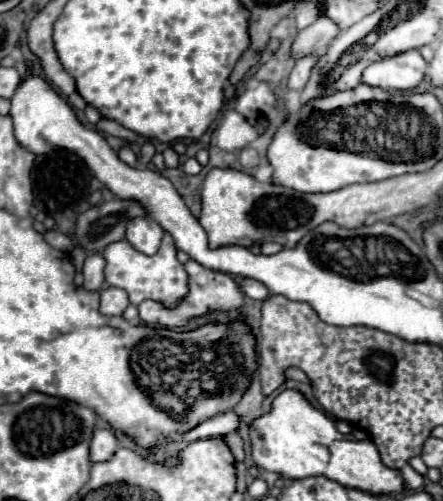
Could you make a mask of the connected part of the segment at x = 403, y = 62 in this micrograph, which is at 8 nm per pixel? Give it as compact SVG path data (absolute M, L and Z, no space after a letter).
M417 51L383 57L363 71L363 81L371 87L389 91L407 91L419 85L427 73L427 63Z

